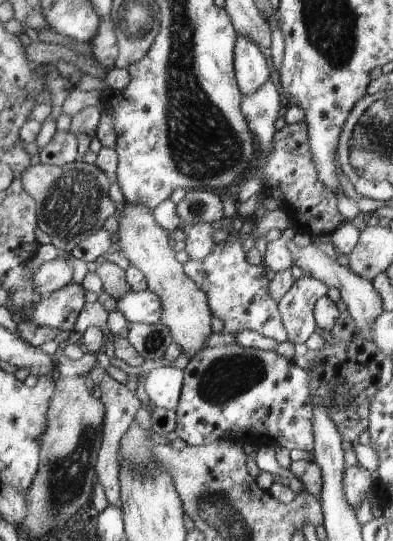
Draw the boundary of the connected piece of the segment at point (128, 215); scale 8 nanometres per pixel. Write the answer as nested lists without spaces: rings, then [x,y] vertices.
[[[125,204],[119,218],[119,246],[130,265],[139,268],[145,276],[148,290],[157,294],[162,306],[160,323],[169,328],[173,343],[181,346],[181,352],[192,357],[205,350],[206,340],[213,330],[213,314],[205,292],[185,274],[184,265],[175,257],[168,231],[154,220],[152,210],[143,204]]]

